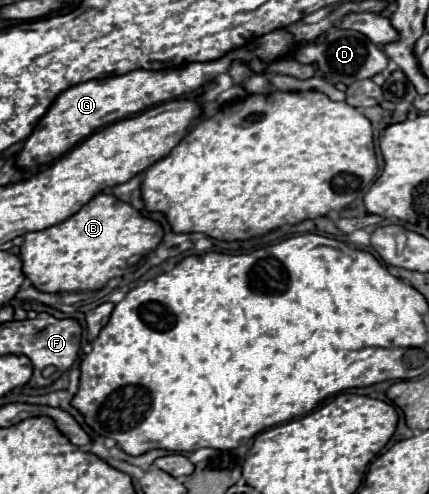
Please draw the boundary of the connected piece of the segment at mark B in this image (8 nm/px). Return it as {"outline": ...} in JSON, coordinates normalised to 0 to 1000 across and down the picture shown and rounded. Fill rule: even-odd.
{"outline":[[[235,391],[156,447],[58,476],[49,496],[54,553],[105,593],[217,589],[235,585],[263,561],[254,549],[296,536],[296,524],[310,516],[357,508],[375,484],[380,460],[366,447],[333,439],[268,395]]]}

